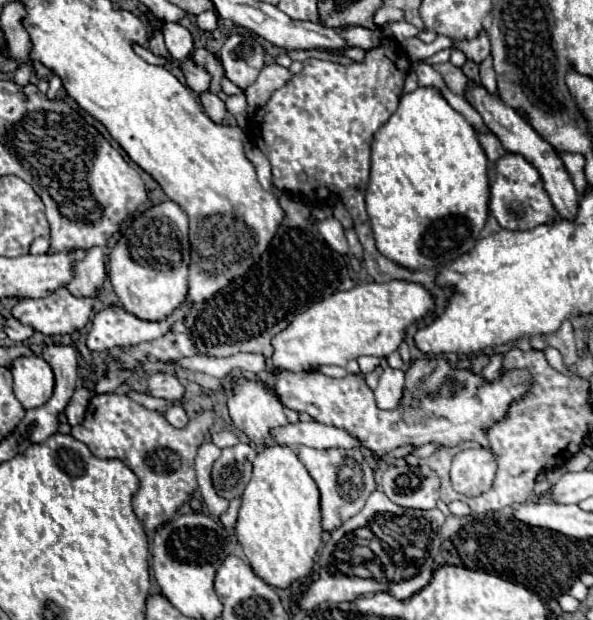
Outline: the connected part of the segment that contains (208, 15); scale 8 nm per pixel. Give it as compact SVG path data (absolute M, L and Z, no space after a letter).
M201 12L199 16L197 16L197 26L201 28L201 30L205 30L205 32L213 32L215 28L217 28L217 22L219 22L219 18L217 18L217 14L215 12Z

